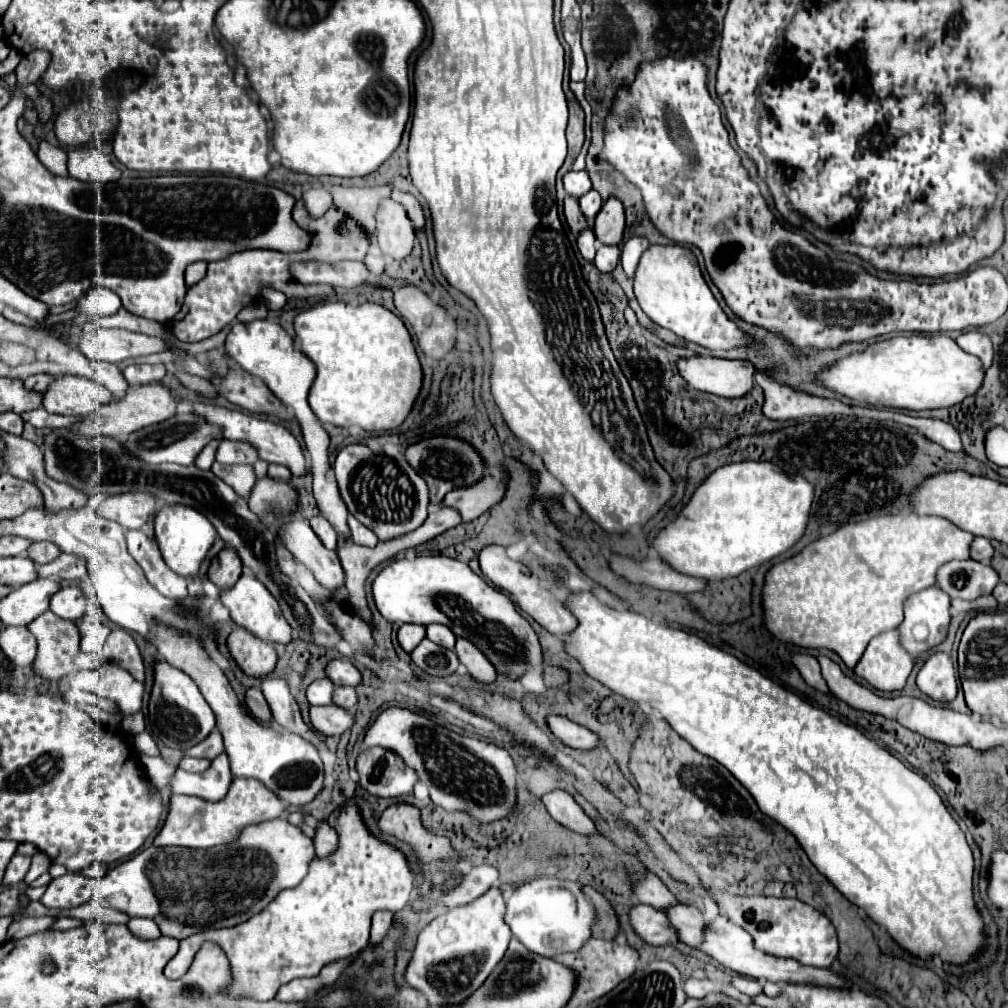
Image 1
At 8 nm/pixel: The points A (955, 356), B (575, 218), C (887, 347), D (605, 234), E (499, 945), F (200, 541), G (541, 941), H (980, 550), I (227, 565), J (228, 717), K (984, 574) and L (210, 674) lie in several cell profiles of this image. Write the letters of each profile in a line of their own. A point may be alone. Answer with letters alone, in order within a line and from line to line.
A C
B
D
E
F
G
H
I
J L
K

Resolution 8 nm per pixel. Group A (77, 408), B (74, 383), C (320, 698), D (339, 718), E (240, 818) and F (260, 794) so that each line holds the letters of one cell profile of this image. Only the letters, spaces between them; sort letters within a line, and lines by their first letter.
A B
C
D
E F

